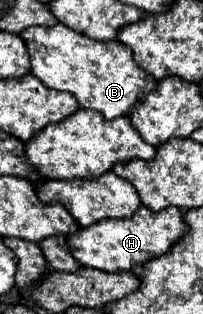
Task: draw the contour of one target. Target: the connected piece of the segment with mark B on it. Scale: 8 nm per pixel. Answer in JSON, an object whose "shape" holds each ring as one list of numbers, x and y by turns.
{"shape":[[55,24,51,28,31,26,19,36,27,42,31,74,35,78,39,78,47,88,73,94,81,108,97,110,107,120,127,116,137,100,149,94,157,84,153,76,135,64,131,50,117,40,91,40,85,34,67,28,65,24]]}

